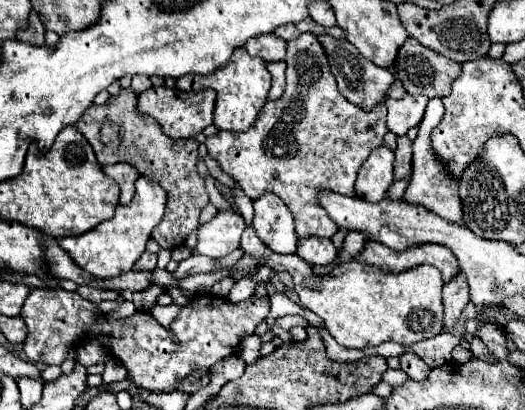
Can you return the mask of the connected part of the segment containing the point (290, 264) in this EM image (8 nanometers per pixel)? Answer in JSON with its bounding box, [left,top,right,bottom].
[240,225,442,349]

